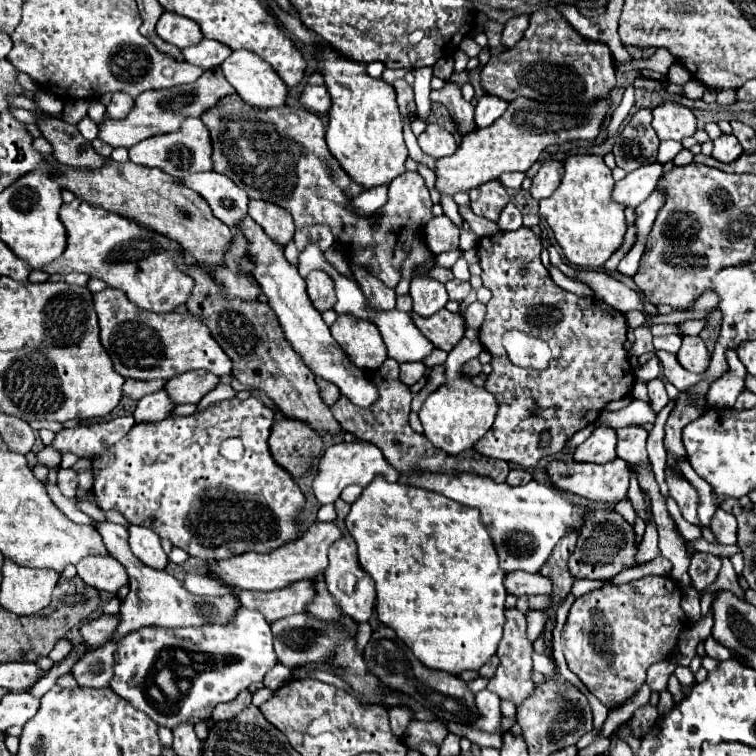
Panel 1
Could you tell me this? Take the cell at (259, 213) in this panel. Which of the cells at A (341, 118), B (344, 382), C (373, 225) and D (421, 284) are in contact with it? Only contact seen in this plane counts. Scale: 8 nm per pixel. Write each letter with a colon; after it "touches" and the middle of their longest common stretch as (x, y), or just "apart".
A: apart
B: touches (265, 231)
C: touches (279, 206)
D: apart

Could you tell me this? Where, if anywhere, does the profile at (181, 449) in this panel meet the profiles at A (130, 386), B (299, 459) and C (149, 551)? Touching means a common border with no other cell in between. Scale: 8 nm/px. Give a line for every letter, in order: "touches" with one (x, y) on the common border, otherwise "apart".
A: apart
B: touches (272, 454)
C: touches (147, 527)

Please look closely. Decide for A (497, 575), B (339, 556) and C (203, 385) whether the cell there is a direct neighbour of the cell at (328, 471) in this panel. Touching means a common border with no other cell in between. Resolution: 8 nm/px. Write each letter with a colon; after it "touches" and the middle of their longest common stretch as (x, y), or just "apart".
A: touches (382, 477)
B: apart
C: apart

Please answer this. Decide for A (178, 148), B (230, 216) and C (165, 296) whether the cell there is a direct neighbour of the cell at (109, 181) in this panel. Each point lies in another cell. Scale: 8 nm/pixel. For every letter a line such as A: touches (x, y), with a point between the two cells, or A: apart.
A: touches (154, 167)
B: touches (207, 204)
C: touches (137, 223)

